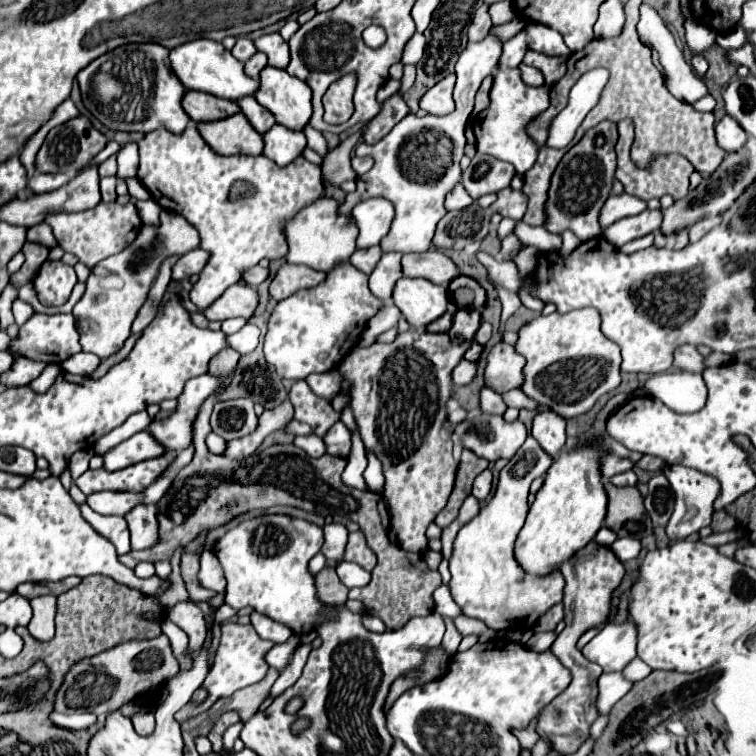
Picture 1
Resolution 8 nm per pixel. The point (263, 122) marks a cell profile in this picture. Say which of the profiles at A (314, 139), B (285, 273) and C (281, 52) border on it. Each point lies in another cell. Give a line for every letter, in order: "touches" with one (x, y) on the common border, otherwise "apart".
A: apart
B: apart
C: apart

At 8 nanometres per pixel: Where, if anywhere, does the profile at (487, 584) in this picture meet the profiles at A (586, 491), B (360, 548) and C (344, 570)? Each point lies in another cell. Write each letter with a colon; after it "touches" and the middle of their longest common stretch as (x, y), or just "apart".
A: touches (516, 556)
B: apart
C: apart

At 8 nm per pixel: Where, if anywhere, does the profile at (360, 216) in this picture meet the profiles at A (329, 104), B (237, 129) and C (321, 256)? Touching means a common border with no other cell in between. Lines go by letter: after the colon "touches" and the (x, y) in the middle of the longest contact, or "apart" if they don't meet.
A: apart
B: apart
C: touches (357, 231)

